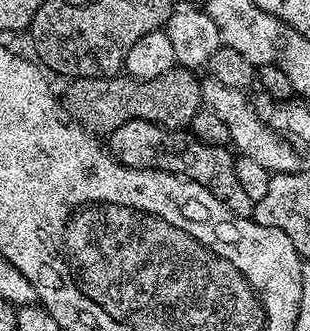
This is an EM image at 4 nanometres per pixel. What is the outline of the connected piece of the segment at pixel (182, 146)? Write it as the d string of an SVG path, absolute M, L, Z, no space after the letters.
M131 119L131 123L123 123L123 127L115 127L115 131L108 134L107 148L109 154L115 160L127 167L154 169L155 171L163 171L164 173L173 173L176 177L184 177L187 181L194 181L203 187L207 187L207 191L211 191L211 195L215 195L215 199L219 199L219 203L226 205L236 217L252 218L253 216L253 201L243 191L243 186L241 186L239 178L235 175L237 157L226 146L203 143L192 131L164 129L161 125L156 125L150 121Z

